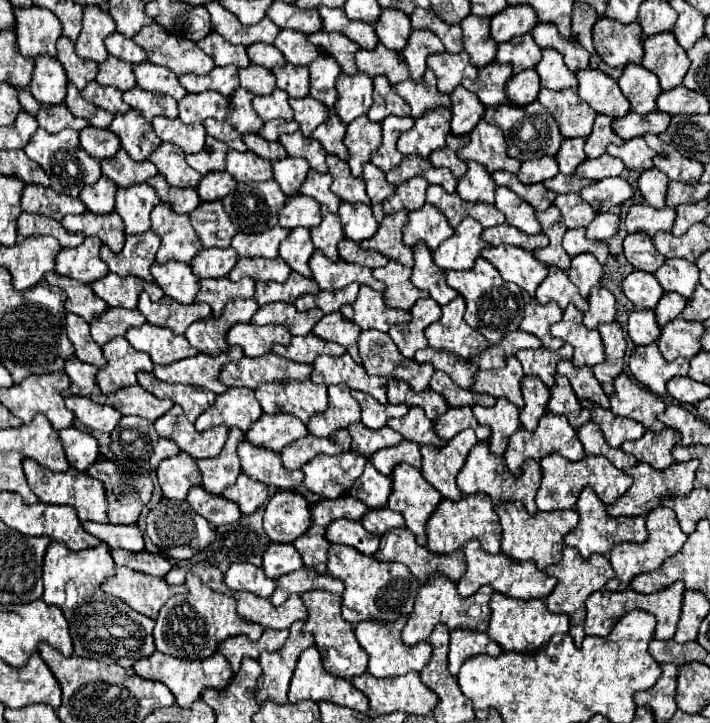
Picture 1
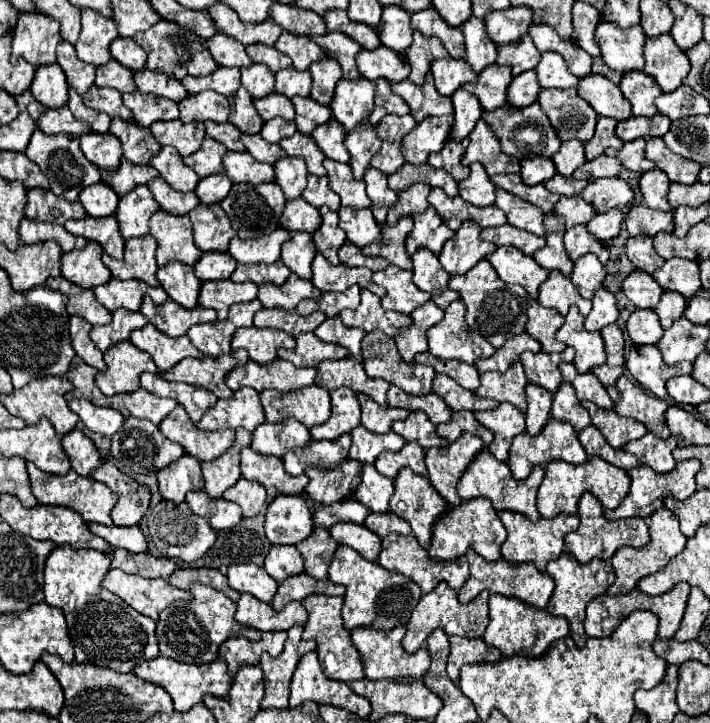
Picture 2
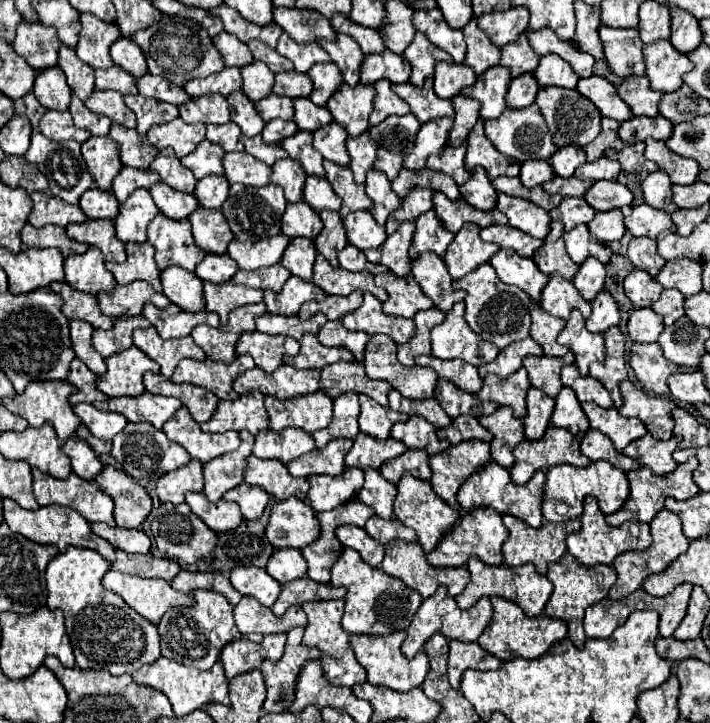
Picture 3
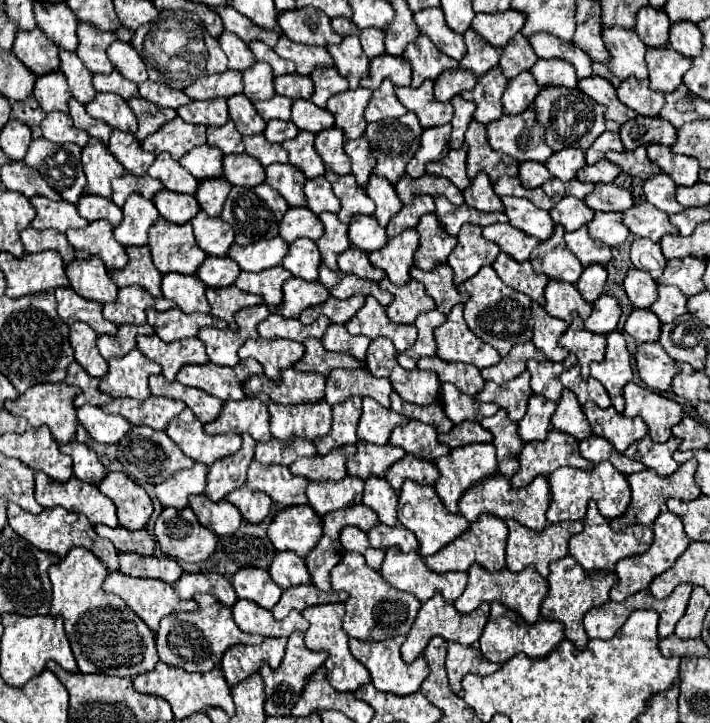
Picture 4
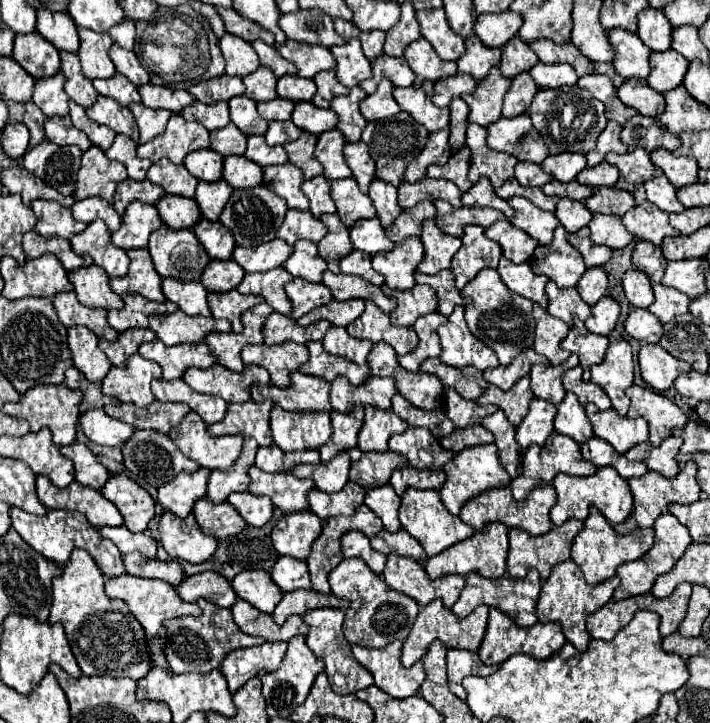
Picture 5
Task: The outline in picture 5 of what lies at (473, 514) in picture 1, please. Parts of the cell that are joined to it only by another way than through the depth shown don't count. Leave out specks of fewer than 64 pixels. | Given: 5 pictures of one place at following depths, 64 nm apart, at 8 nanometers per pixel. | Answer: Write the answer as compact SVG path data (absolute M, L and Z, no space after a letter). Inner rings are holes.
M500 522L488 524L488 530L482 532L474 532L474 536L470 536L468 540L462 540L460 544L454 544L452 548L440 552L438 556L428 558L426 562L426 572L432 580L446 576L446 574L460 574L460 576L468 576L472 572L490 578L490 580L498 580L506 574L506 554L508 554L508 528Z

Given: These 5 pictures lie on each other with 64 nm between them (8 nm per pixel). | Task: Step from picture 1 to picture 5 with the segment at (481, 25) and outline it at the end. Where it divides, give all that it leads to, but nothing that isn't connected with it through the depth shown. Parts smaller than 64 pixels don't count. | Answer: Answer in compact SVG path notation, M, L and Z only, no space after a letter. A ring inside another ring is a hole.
M478 36L466 40L466 52L456 60L458 74L470 74L476 82L484 80L488 72L500 64L500 50L486 48Z

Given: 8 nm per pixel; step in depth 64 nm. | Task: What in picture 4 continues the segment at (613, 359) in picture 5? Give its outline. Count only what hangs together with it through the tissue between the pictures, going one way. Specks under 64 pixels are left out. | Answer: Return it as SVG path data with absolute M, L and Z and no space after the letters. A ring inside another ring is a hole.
M610 332L606 346L606 358L600 364L590 364L590 376L596 378L610 394L616 412L624 412L624 386L632 380L632 362L626 340L620 332Z

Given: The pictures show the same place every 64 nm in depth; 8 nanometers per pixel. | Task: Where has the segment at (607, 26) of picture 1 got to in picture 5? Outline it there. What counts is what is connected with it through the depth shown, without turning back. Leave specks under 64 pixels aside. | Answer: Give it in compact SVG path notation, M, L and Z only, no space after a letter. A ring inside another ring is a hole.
M614 28L608 32L608 38L616 50L614 68L624 80L646 78L650 74L648 58L650 58L652 50L636 34Z

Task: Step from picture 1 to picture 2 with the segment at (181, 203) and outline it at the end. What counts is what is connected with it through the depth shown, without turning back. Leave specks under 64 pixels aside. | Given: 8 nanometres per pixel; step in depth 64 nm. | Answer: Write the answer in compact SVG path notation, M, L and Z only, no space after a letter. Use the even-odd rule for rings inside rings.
M164 178L152 180L152 184L148 184L148 188L150 188L154 200L158 202L158 206L162 210L174 214L174 216L184 216L184 214L188 214L190 210L194 210L200 204L200 200L198 200L198 196L194 192L186 192L186 194L176 192L166 184Z

